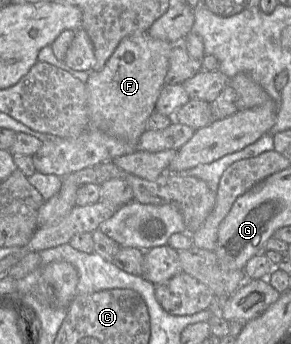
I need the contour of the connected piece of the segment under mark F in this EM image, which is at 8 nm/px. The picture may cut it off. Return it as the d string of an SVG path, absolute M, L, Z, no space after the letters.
M147 32L123 38L99 71L90 71L87 86L87 129L76 138L52 138L32 156L37 172L61 178L98 163L134 153L147 120L165 85L169 56L175 44L151 37Z

